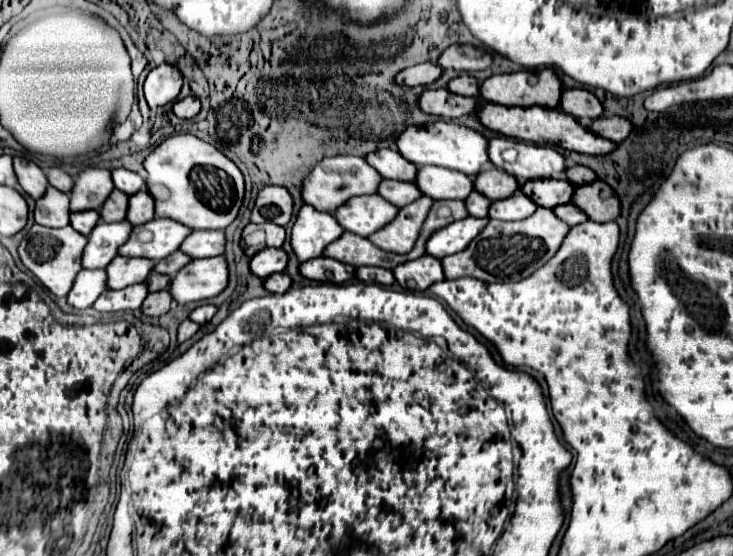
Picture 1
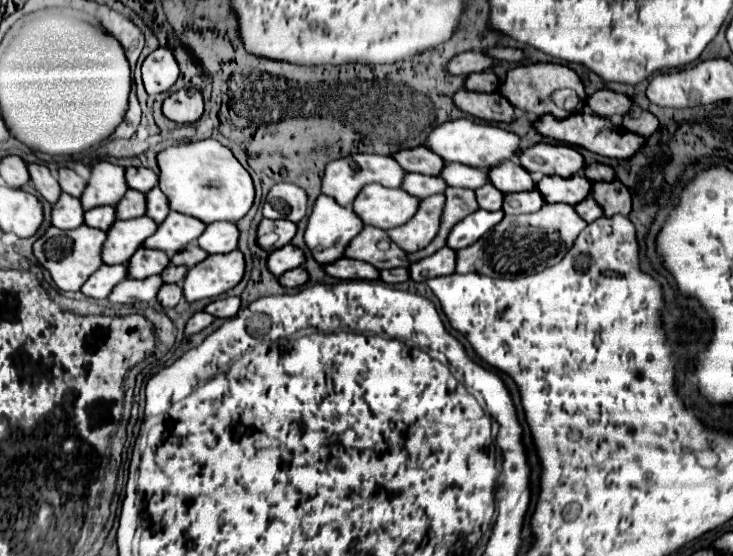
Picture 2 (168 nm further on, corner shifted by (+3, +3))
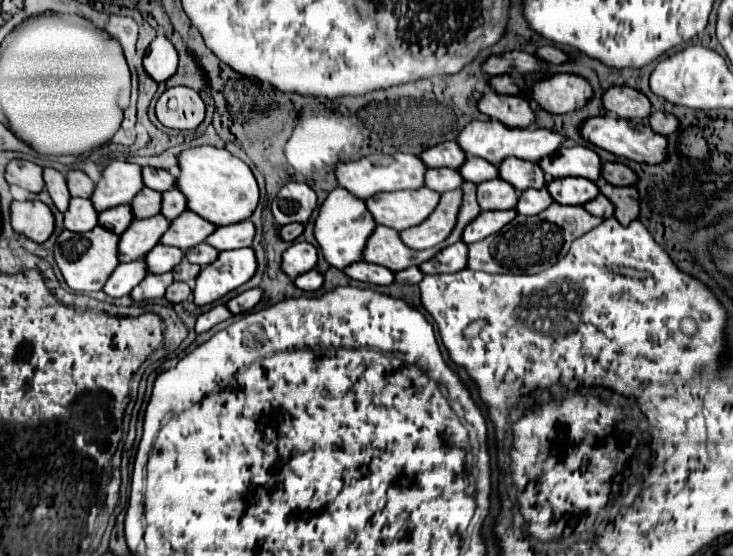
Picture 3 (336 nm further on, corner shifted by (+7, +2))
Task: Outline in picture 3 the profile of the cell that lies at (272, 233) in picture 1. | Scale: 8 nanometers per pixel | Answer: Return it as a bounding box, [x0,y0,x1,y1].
[278,223,302,241]

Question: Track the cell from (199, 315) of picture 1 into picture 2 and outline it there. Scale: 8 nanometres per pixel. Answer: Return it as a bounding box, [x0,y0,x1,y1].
[206,298,240,318]

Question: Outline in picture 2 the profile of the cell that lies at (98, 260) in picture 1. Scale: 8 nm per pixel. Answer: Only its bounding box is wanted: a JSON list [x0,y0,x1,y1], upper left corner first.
[102,216,158,264]

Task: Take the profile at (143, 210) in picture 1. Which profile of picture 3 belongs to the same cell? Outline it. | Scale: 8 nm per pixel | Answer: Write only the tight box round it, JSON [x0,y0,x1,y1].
[160,189,186,219]

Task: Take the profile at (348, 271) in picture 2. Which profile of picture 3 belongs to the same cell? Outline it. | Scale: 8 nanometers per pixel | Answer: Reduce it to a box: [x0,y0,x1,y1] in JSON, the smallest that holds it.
[344,261,394,285]

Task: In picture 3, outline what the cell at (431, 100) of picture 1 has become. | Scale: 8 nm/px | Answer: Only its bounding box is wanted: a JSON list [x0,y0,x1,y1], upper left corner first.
[478,91,534,127]

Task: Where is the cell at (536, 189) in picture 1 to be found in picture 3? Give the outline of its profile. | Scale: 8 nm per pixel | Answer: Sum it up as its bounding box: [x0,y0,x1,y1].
[546,177,598,205]

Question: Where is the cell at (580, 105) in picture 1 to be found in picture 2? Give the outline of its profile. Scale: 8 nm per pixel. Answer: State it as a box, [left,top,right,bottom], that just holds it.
[588,90,634,118]

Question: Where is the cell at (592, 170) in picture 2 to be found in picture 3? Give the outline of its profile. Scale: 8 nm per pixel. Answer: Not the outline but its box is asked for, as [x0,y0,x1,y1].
[602,163,636,185]

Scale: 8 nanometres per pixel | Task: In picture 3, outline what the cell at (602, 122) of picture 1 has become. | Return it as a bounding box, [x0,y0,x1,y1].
[648,111,678,135]

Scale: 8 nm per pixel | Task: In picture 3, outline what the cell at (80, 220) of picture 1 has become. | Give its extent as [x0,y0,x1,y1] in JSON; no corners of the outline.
[98,205,134,235]

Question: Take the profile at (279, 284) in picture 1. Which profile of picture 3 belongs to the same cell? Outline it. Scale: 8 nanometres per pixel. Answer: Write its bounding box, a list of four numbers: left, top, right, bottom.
[294,269,322,291]

